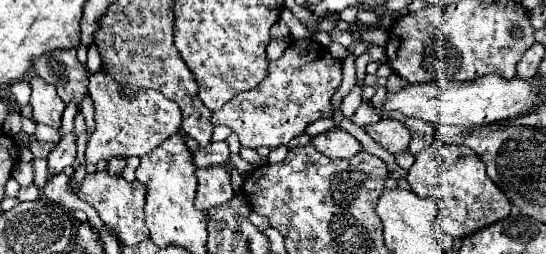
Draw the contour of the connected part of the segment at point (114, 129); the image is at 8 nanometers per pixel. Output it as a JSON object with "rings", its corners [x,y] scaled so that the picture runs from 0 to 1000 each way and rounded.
{"rings":[[[168,291],[161,362],[172,394],[172,472],[176,472],[176,512],[168,520],[165,551],[158,559],[158,638],[136,661],[136,685],[128,693],[128,756],[143,764],[147,756],[147,717],[161,693],[158,661],[172,638],[209,622],[212,606],[227,614],[264,614],[278,583],[293,575],[304,543],[322,528],[330,512],[330,425],[322,402],[300,386],[300,370],[286,354],[256,354],[245,386],[231,386],[220,370],[220,339],[194,291]]]}

